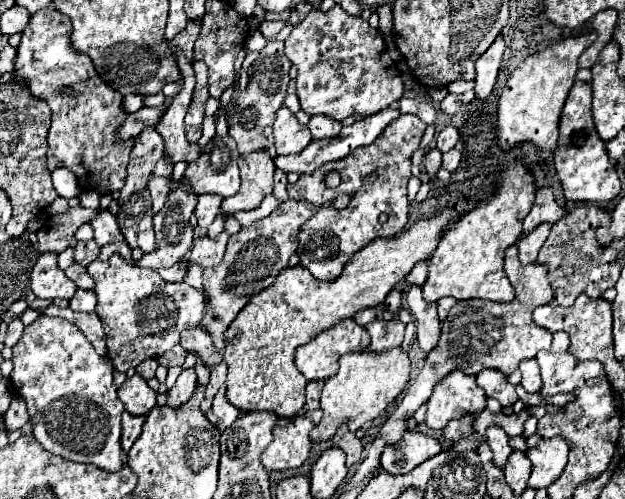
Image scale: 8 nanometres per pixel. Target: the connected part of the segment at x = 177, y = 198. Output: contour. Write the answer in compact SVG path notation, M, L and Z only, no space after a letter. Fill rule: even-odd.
M184 178L180 180L170 180L170 192L168 192L168 198L166 198L166 204L160 212L154 214L154 230L156 230L156 250L150 252L150 254L144 254L140 260L134 260L132 258L131 249L128 244L124 242L115 242L108 244L100 249L98 260L106 261L114 253L120 254L126 262L130 262L132 266L140 266L140 268L152 268L152 270L160 270L160 268L170 268L174 266L176 262L182 262L184 256L188 254L188 250L192 248L192 228L188 226L190 224L190 216L196 208L196 200L198 196L196 194L190 194L188 192L190 186L184 184Z

